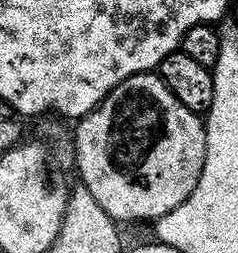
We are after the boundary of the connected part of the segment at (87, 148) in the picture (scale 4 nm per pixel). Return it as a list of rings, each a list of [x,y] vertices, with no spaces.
[[[149,72],[130,76],[126,80],[122,80],[122,84],[114,87],[85,118],[79,119],[75,123],[76,166],[80,169],[79,181],[86,188],[90,188],[90,196],[94,196],[94,200],[98,200],[98,204],[102,204],[105,212],[117,223],[136,222],[139,218],[155,220],[166,216],[171,210],[178,208],[178,204],[182,204],[182,200],[186,200],[190,196],[190,192],[194,192],[194,188],[198,184],[198,176],[202,176],[202,164],[206,160],[205,125],[205,119],[201,115],[190,112],[190,108],[186,108],[186,104],[181,104],[178,96],[174,96],[174,92],[170,92],[170,88],[166,88],[166,84],[160,79],[159,73]]]

